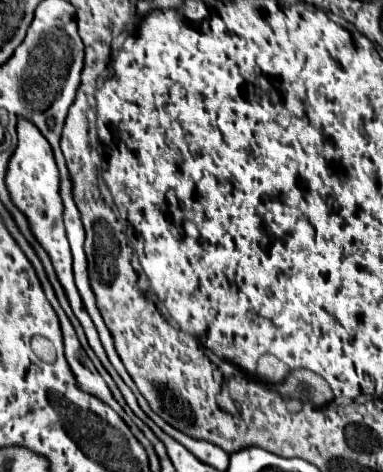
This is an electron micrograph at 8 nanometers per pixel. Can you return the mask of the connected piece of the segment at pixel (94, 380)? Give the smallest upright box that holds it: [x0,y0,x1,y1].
[56,306,132,424]

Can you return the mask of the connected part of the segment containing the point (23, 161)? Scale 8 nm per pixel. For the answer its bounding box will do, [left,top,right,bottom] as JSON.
[4,118,108,366]

